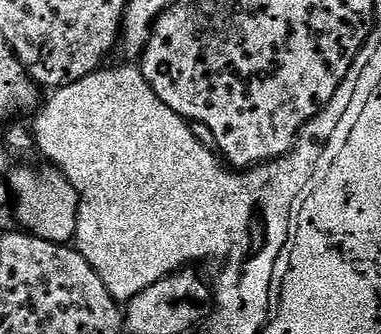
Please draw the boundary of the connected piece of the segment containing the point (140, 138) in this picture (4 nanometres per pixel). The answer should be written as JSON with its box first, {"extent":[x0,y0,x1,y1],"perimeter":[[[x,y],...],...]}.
{"extent":[31,64,281,302],"perimeter":[[[129,64],[123,65],[122,68],[109,67],[102,67],[79,82],[56,89],[50,95],[53,97],[50,100],[48,97],[36,113],[37,121],[31,124],[31,135],[36,151],[38,153],[41,151],[49,159],[46,161],[50,165],[56,166],[67,177],[77,192],[77,196],[81,199],[77,211],[77,234],[75,237],[77,251],[83,254],[83,258],[87,258],[87,262],[91,262],[95,274],[99,274],[99,278],[103,278],[107,290],[113,293],[116,300],[127,302],[131,298],[135,298],[137,292],[147,290],[147,286],[155,286],[155,282],[173,275],[174,272],[180,272],[182,268],[192,265],[194,262],[204,262],[210,258],[211,254],[223,254],[223,239],[227,228],[236,226],[237,219],[245,212],[243,205],[245,205],[245,200],[249,200],[246,193],[253,192],[253,188],[265,188],[265,180],[269,180],[269,176],[281,176],[281,168],[277,168],[277,160],[271,160],[267,164],[248,170],[234,170],[232,167],[226,166],[219,159],[218,153],[208,143],[205,145],[192,132],[194,129],[191,127],[190,121],[175,114],[175,110],[168,108],[155,94],[155,90],[151,90],[151,86],[143,78],[140,67],[133,65],[132,68]]]}

